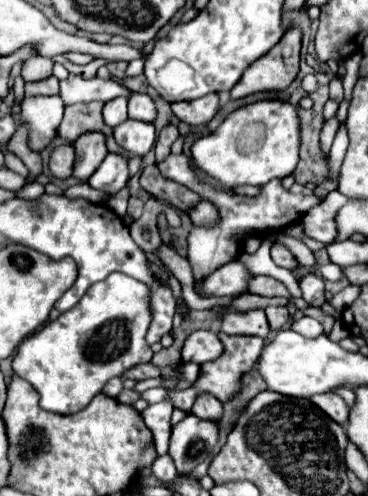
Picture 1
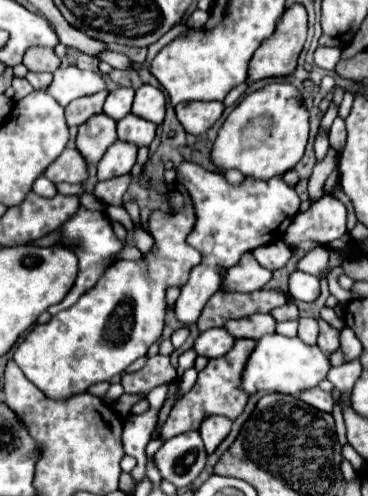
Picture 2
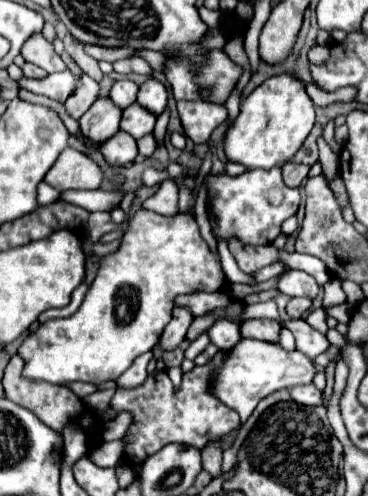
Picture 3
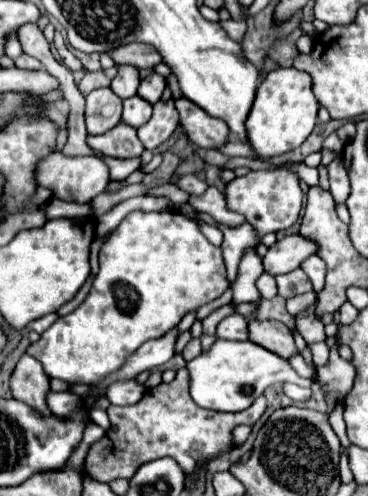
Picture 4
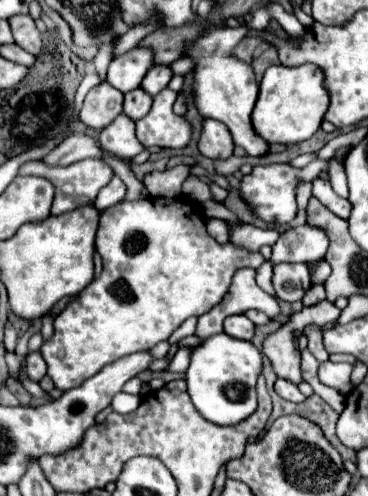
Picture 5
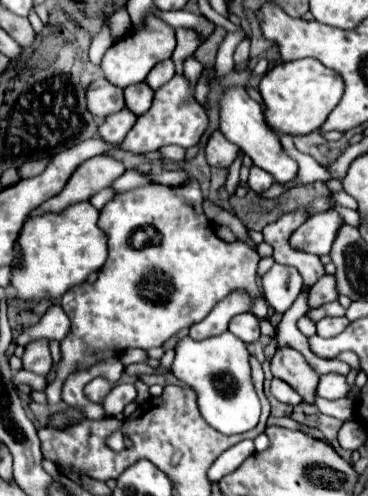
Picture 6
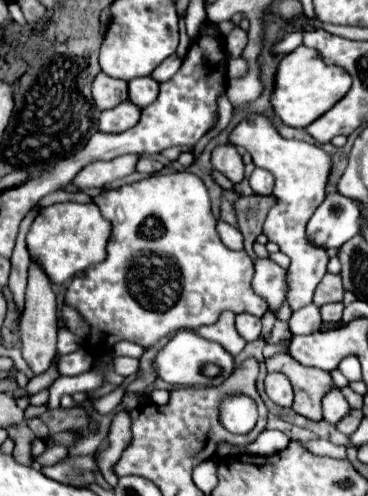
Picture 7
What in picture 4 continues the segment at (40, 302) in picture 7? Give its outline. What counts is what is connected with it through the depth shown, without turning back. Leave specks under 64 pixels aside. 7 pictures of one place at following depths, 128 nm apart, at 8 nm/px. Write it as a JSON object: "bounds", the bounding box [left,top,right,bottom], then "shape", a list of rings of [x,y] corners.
{"bounds":[10,354,50,414],"shape":[[[24,354],[10,378],[10,390],[12,396],[44,414],[50,414],[50,408],[46,406],[46,394],[50,390],[50,380],[46,372],[42,370],[42,364],[32,358],[30,354]]]}

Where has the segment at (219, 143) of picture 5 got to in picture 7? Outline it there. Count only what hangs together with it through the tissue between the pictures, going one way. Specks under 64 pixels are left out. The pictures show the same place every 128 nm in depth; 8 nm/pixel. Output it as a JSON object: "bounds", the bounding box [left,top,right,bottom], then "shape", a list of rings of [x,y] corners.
{"bounds":[212,144,244,184],"shape":[[[232,144],[218,146],[212,152],[212,166],[222,172],[232,184],[240,184],[244,180],[244,162]]]}

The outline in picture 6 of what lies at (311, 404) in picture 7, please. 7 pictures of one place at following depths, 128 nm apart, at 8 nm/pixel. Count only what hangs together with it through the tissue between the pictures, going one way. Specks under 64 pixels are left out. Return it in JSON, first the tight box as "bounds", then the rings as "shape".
{"bounds":[272,348,320,404],"shape":[[[282,348],[272,356],[272,374],[274,378],[288,382],[302,396],[304,402],[314,404],[320,376],[302,354],[292,352],[290,348]]]}

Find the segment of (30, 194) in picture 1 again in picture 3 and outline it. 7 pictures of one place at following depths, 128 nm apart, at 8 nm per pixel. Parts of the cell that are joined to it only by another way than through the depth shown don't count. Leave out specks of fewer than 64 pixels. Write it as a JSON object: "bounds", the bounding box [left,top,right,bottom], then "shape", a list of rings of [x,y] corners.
{"bounds":[38,182,60,206],"shape":[[[44,182],[38,184],[38,204],[40,204],[40,206],[44,206],[44,204],[52,204],[52,202],[56,202],[58,198],[60,198],[60,192],[56,194],[56,190],[50,188],[50,186],[44,184]]]}

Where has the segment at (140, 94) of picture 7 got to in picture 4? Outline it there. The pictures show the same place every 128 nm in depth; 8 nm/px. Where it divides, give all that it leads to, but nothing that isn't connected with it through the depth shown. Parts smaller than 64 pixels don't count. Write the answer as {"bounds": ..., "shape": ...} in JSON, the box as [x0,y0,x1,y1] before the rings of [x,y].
{"bounds":[122,96,152,128],"shape":[[[132,96],[124,100],[124,112],[122,112],[122,120],[134,128],[140,128],[144,122],[148,122],[152,116],[152,106],[140,98],[140,96]]]}

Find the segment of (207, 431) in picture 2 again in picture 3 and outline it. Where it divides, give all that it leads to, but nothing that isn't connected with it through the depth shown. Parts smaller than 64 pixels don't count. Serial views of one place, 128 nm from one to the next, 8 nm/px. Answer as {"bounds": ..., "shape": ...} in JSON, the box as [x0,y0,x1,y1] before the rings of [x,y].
{"bounds":[202,442,222,478],"shape":[[[212,442],[202,450],[202,466],[212,474],[212,478],[218,478],[222,474],[222,450],[216,448],[216,444],[218,442]]]}

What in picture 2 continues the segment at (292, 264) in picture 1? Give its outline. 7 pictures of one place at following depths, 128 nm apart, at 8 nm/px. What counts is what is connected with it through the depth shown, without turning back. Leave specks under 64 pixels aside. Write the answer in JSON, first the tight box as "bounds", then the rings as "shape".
{"bounds":[252,240,292,270],"shape":[[[282,240],[272,242],[272,244],[266,244],[266,246],[260,246],[260,248],[252,250],[252,254],[254,254],[254,258],[256,258],[264,268],[276,268],[276,270],[282,268],[282,266],[288,262],[288,258],[292,256],[290,248],[288,248]]]}

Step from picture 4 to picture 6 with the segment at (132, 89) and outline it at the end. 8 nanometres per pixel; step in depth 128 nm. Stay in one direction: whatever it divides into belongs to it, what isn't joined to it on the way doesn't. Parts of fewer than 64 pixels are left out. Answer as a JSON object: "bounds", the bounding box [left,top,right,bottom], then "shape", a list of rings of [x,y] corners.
{"bounds":[102,12,176,88],"shape":[[[148,12],[140,26],[132,26],[126,36],[116,40],[108,48],[108,52],[102,58],[102,72],[112,84],[116,84],[120,88],[126,88],[128,84],[144,82],[148,72],[150,72],[150,68],[156,66],[158,62],[170,58],[174,48],[176,48],[174,28],[170,24],[166,24],[164,20],[160,20],[156,14]]]}

